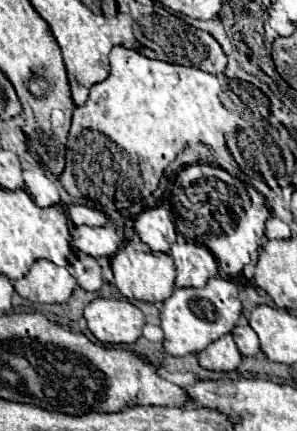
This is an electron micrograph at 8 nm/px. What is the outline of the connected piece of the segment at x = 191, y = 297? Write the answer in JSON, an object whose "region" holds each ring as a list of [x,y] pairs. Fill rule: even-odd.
{"region":[[[213,277],[203,289],[175,289],[173,295],[165,299],[161,311],[161,329],[165,333],[163,347],[173,357],[199,353],[215,339],[231,333],[239,315],[241,301],[237,299],[237,287],[227,279]]]}

